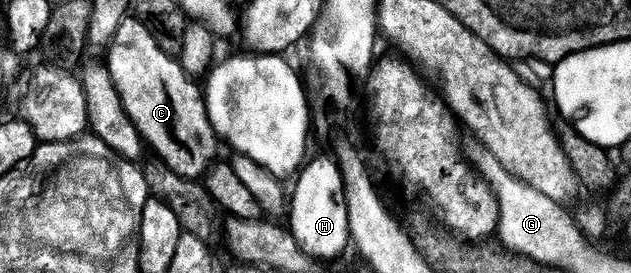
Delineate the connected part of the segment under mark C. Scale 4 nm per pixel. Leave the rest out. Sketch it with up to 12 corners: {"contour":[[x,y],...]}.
{"contour":[[138,18],[105,56],[146,147],[198,181],[217,137],[207,101]]}

